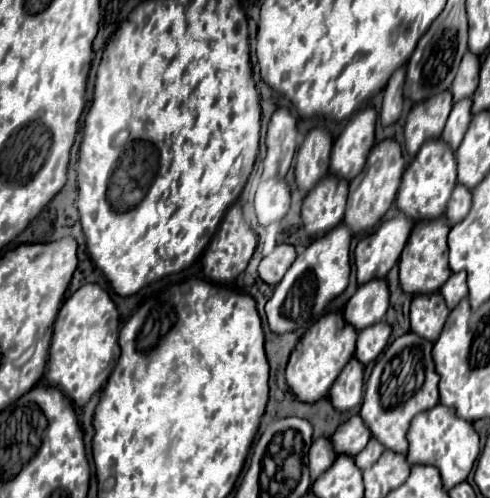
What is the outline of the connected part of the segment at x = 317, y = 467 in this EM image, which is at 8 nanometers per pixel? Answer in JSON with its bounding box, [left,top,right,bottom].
[309,439,335,481]

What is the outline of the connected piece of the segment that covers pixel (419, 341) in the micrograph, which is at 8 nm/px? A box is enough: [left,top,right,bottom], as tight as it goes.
[361,333,439,453]

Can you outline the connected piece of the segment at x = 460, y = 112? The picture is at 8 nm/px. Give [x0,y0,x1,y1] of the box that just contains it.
[441,99,471,151]

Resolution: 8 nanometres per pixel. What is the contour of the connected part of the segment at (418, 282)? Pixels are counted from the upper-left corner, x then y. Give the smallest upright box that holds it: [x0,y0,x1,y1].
[399,219,451,295]

